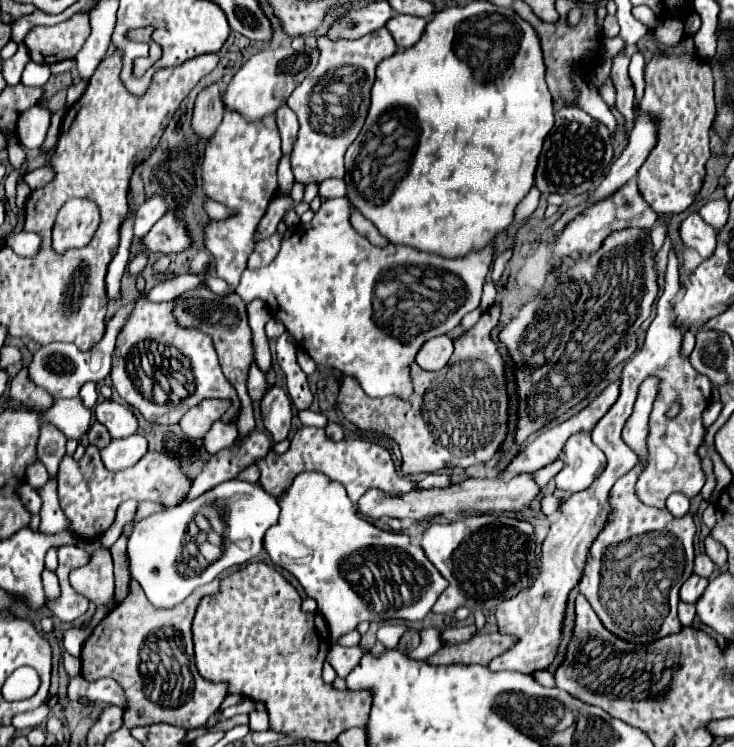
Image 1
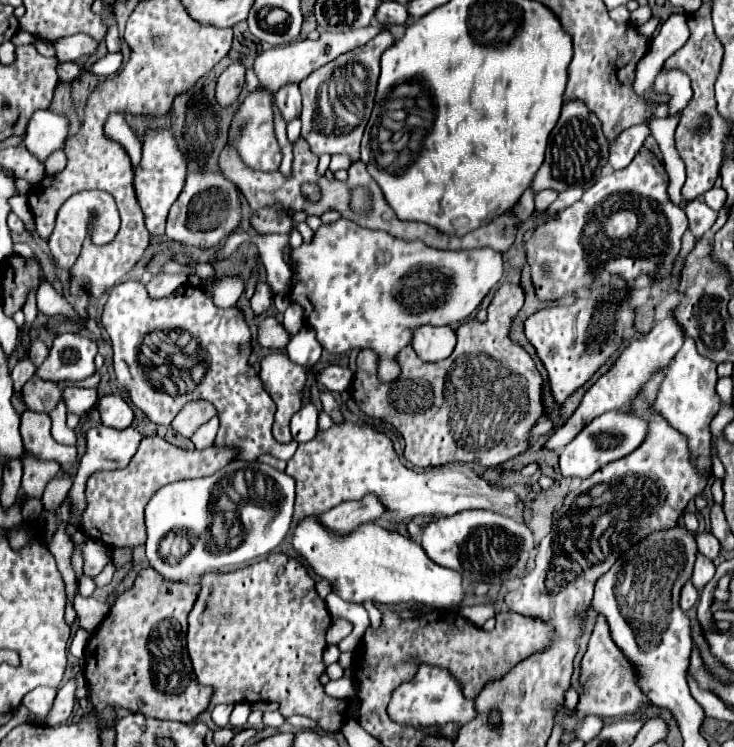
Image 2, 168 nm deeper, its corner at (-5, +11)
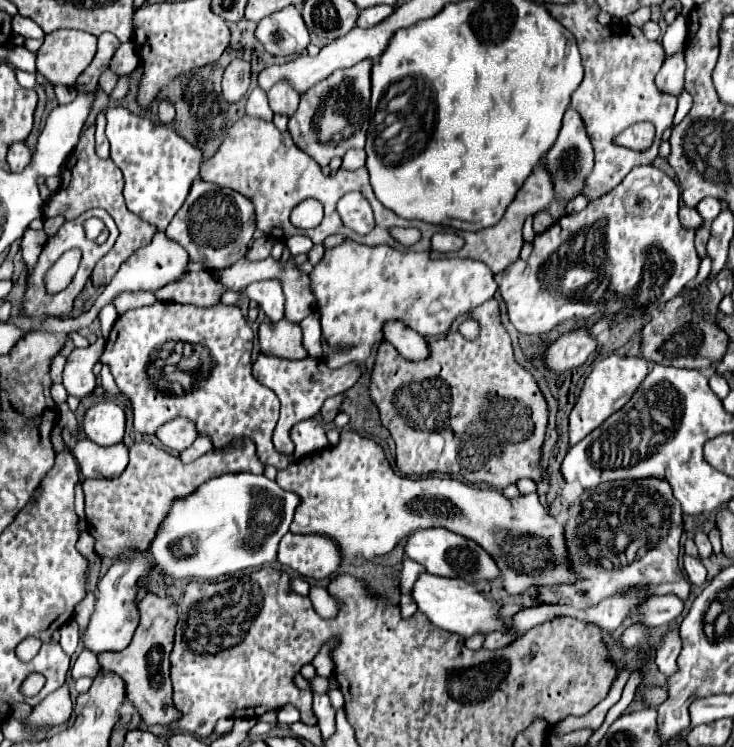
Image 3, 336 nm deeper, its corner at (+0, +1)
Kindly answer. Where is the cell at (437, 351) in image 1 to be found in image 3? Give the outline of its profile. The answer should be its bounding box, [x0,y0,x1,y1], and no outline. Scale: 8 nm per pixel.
[383,322,429,362]

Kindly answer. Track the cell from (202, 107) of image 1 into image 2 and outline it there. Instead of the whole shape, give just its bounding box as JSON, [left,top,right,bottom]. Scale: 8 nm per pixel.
[216,64,246,106]

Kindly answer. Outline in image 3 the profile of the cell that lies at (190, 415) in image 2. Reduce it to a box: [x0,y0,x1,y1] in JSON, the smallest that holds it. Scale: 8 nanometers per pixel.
[157,418,197,452]

